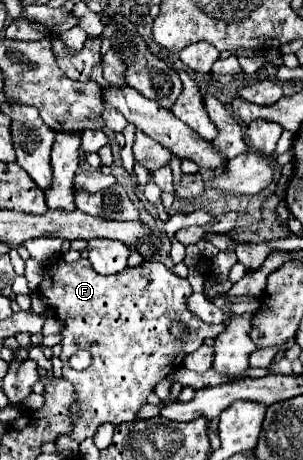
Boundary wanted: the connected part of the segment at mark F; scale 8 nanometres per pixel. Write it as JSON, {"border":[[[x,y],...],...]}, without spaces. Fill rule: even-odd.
{"border":[[[88,259],[74,263],[58,261],[58,267],[46,267],[40,295],[48,299],[48,307],[62,323],[62,331],[58,333],[62,337],[62,375],[76,391],[70,437],[78,443],[92,437],[102,423],[118,425],[134,421],[154,387],[182,365],[184,347],[188,355],[196,351],[206,337],[218,337],[226,329],[224,323],[204,323],[198,315],[188,311],[186,301],[192,295],[188,279],[174,275],[160,261],[144,261],[116,275],[92,271]],[[174,319],[184,321],[190,329],[182,341],[174,339],[168,331]],[[80,349],[88,349],[94,363],[84,371],[74,371],[68,359]]]}

